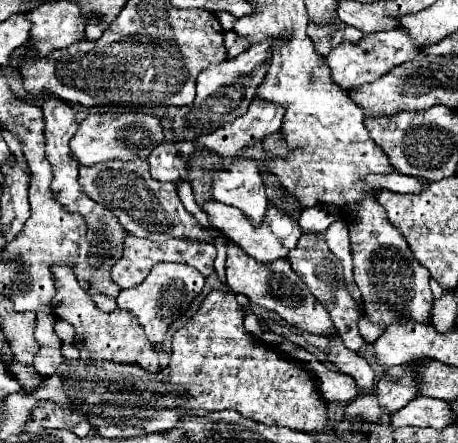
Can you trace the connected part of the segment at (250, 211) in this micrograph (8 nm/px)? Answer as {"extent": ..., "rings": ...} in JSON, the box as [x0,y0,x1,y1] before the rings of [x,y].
{"extent":[211,158,269,228],"rings":[[[243,158],[229,170],[215,176],[211,194],[217,202],[239,208],[255,228],[261,226],[269,208],[259,164],[251,158]]]}

